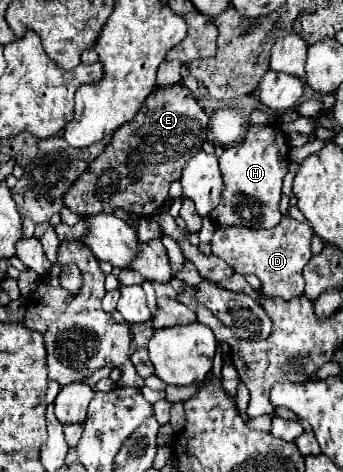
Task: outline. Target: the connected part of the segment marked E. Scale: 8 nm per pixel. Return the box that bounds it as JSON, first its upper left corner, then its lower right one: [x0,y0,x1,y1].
[64,85,210,217]

